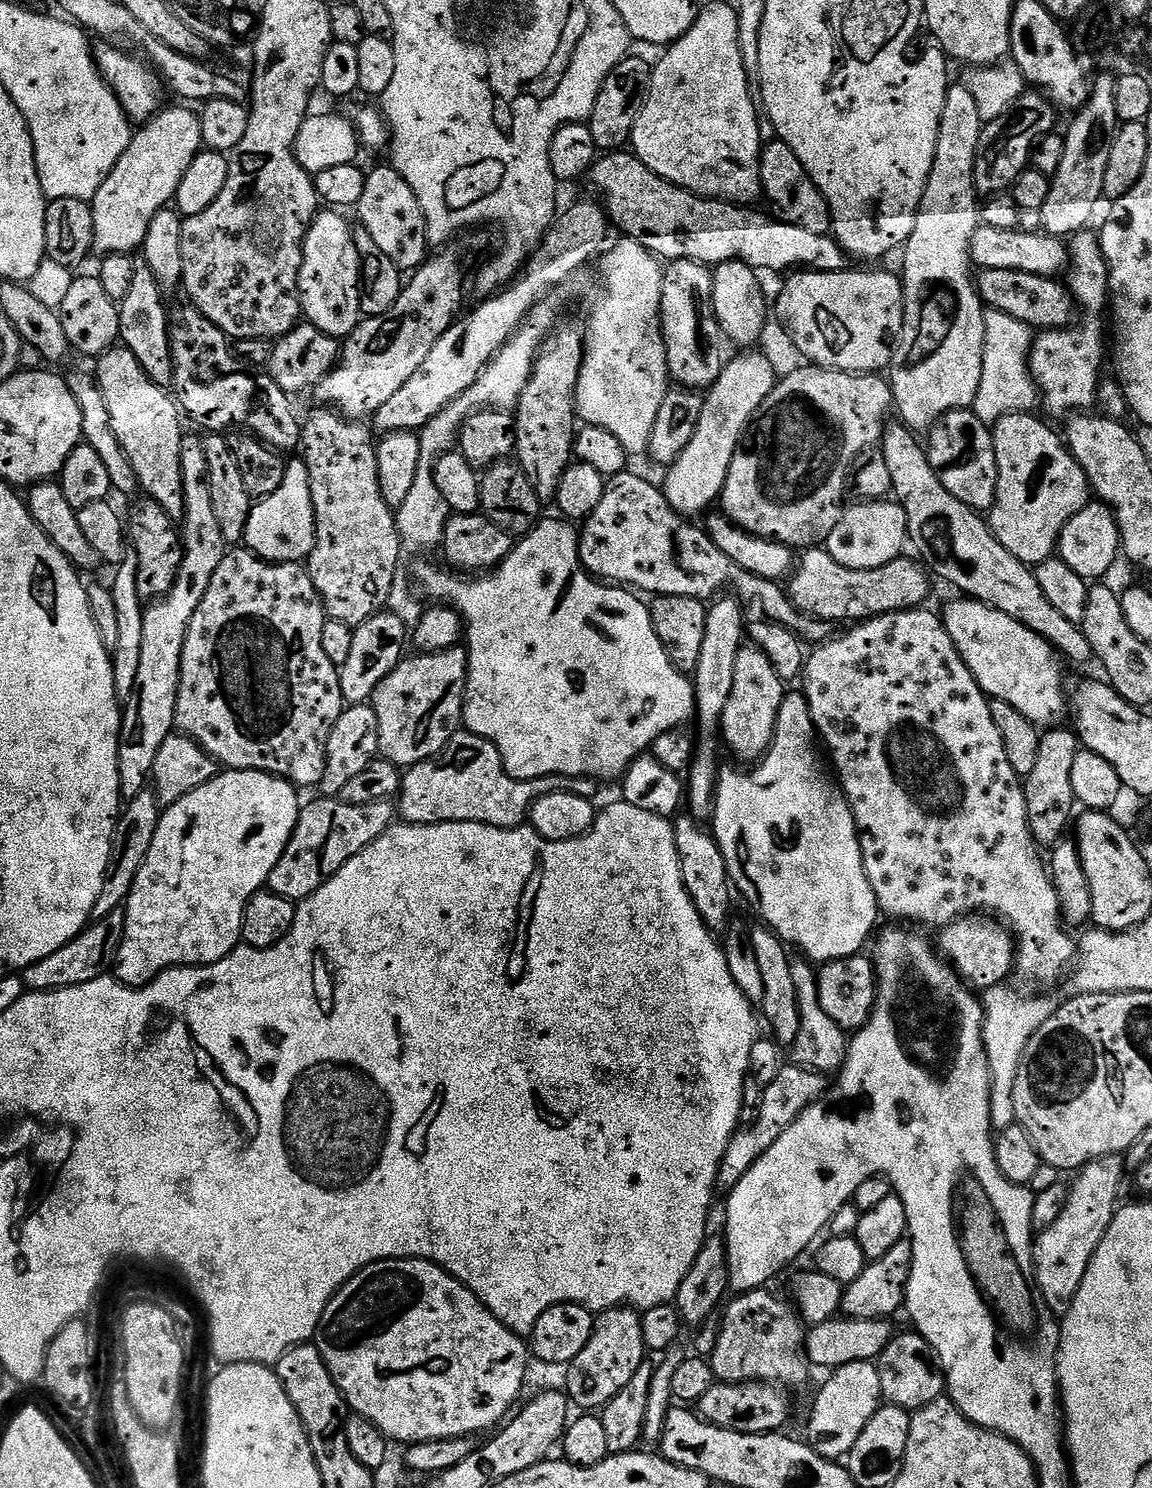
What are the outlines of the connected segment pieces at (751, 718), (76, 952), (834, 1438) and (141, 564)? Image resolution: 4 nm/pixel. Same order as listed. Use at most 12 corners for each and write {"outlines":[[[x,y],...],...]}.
{"outlines":[[[741,647],[723,743],[759,761],[786,695],[770,658]],[[124,908],[24,969],[29,992],[82,986],[115,965]],[[871,1360],[835,1369],[806,1442],[843,1461],[881,1406]],[[136,498],[126,535],[138,594],[155,602],[184,561],[182,532],[158,502]]]}

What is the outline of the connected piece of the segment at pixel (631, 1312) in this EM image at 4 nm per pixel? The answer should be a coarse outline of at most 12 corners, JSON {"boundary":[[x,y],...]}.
{"boundary":[[599,1313],[566,1395],[603,1410],[646,1363],[641,1313]]}

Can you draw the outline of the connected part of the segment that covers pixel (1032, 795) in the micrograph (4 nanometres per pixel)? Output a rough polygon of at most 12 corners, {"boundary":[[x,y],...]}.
{"boundary":[[1064,726],[1040,738],[1023,777],[1030,834],[1065,839],[1077,807],[1070,773],[1082,745]]}

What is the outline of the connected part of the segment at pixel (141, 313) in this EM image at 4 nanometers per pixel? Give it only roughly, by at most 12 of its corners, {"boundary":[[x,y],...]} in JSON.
{"boundary":[[134,270],[118,302],[119,343],[150,382],[172,388],[170,308],[154,274]]}

